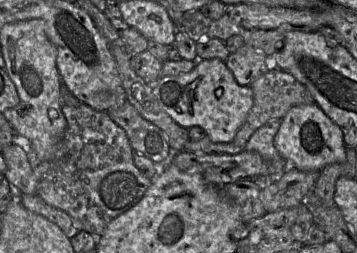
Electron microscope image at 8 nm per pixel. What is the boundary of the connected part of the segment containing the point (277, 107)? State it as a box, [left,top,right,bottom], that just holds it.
[184,69,315,154]

